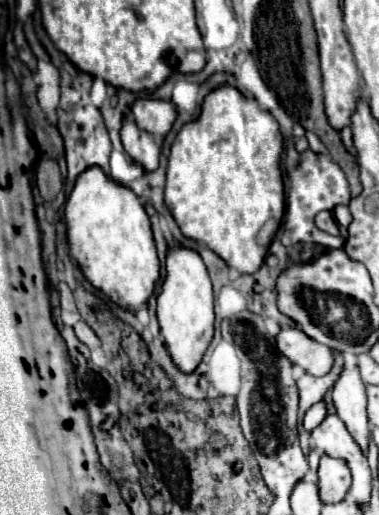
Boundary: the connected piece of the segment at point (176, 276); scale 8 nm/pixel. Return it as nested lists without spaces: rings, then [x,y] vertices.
[[[174,244],[166,252],[166,276],[156,298],[156,314],[160,332],[174,364],[182,372],[192,372],[202,360],[214,334],[214,310],[212,310],[212,284],[200,254],[182,244]]]

